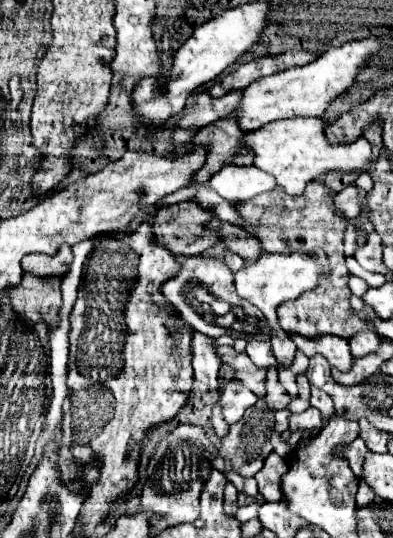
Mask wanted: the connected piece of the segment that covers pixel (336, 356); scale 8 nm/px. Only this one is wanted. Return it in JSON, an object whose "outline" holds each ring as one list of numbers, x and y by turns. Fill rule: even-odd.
{"outline":[[288,333,288,337,296,343,296,349,302,351,306,357,322,355,338,371,348,371,352,365,348,339,342,339,336,335,304,337,304,335,292,335,292,333]]}

